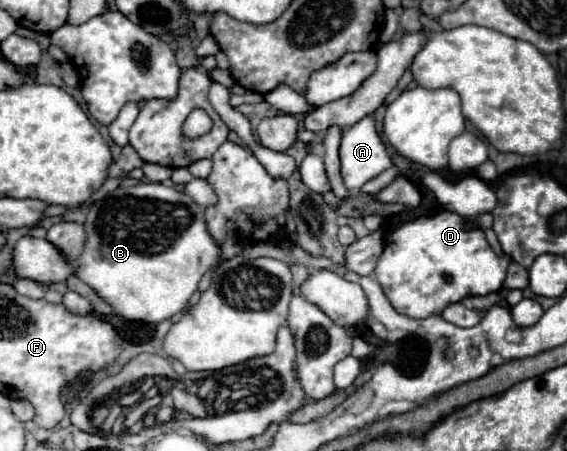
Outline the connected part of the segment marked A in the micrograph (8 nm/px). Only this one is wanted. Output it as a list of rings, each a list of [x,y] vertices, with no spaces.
[[[366,114],[362,120],[358,120],[354,126],[346,128],[342,132],[342,142],[340,142],[340,172],[342,180],[348,190],[358,190],[362,184],[378,176],[380,172],[388,170],[392,166],[392,160],[386,152],[386,144],[382,136],[376,130],[374,114]]]

